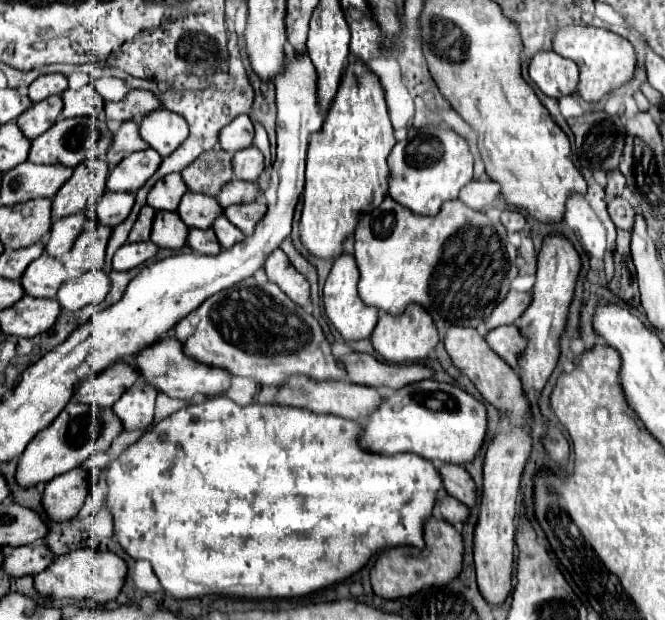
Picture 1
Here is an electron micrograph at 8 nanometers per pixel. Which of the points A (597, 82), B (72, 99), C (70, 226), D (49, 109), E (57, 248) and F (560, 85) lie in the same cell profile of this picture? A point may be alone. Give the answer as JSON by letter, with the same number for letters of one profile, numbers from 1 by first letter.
{"A":1,"B":2,"C":3,"D":4,"E":3,"F":5}

